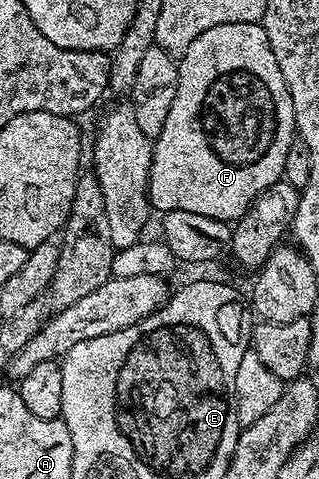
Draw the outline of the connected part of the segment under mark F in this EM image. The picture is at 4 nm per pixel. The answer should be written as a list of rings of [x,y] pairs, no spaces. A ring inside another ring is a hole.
[[[240,21],[239,23],[219,23],[199,39],[195,39],[183,53],[183,64],[181,65],[181,86],[175,95],[175,103],[171,105],[171,115],[167,117],[167,123],[163,131],[155,138],[153,147],[153,171],[150,177],[150,192],[154,204],[161,211],[170,209],[182,209],[183,211],[195,211],[199,215],[211,215],[211,219],[220,221],[236,222],[253,205],[254,199],[263,191],[267,191],[277,181],[282,180],[285,175],[285,165],[289,161],[289,152],[297,133],[297,119],[293,96],[289,90],[287,79],[281,70],[278,50],[271,40],[271,33],[264,24],[255,21]]]

